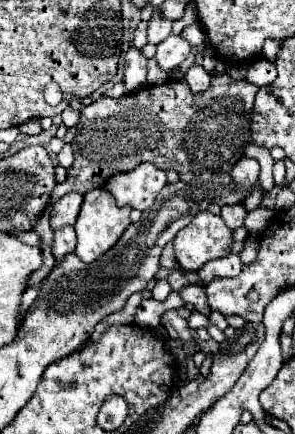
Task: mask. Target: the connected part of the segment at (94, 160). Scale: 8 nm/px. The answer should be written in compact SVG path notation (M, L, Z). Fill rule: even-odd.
M218 73L212 75L212 83L204 93L192 93L188 89L188 83L184 79L174 79L168 81L164 85L156 85L156 87L144 87L140 89L140 93L130 93L118 99L112 97L100 97L96 99L92 105L82 109L82 117L80 123L76 127L76 137L72 143L74 149L74 165L68 169L68 177L64 183L58 183L52 191L50 203L46 207L46 211L38 217L38 223L34 227L34 231L42 237L42 255L44 255L44 263L42 267L30 277L30 287L40 283L54 267L56 259L52 255L52 229L48 223L48 215L52 209L52 203L56 199L60 199L66 193L78 191L78 193L88 193L96 187L102 187L112 175L116 173L126 173L132 171L136 165L140 163L152 163L158 169L174 169L178 173L202 173L202 171L232 171L232 165L236 165L236 149L246 149L246 145L250 143L250 121L252 121L252 103L254 103L254 95L258 91L258 85L248 83L246 79L234 79L228 73Z

